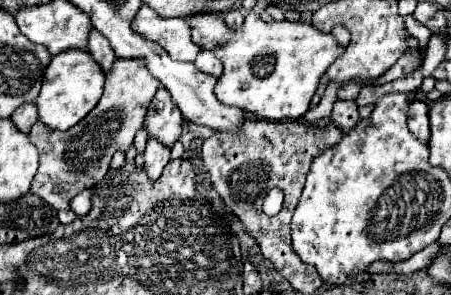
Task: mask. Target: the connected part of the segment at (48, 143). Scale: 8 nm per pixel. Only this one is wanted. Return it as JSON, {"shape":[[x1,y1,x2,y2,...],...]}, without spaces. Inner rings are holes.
{"shape":[[119,58,113,70,107,74,101,100,79,124,75,124,71,130,59,132,47,128,43,122,35,122,29,132,29,140,39,150,39,170,33,178,31,192,51,204,55,210,69,210,69,202,79,192,103,180,113,154,127,152,131,148,137,130,143,126,147,106,157,88,159,82,147,74,143,62]]}

